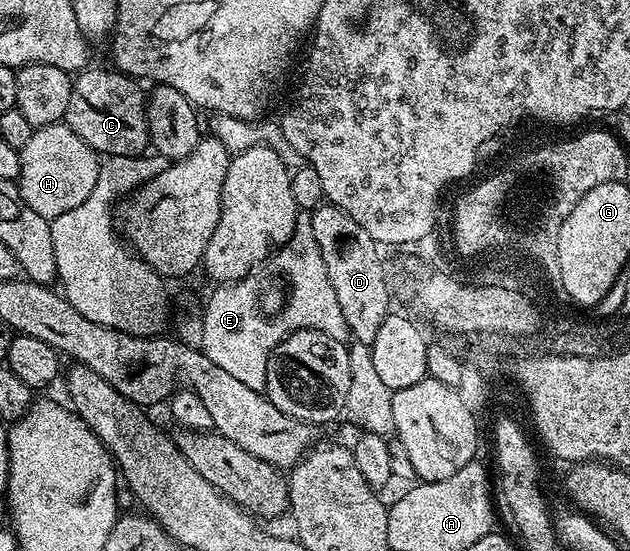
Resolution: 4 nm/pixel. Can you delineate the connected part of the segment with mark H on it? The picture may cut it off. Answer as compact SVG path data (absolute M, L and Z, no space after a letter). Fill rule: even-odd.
M65 123L53 125L40 125L34 135L25 143L25 147L19 150L21 159L21 171L19 172L19 194L37 215L52 219L70 211L73 207L80 206L90 196L93 187L96 186L100 154L89 148L79 135L73 135L73 131Z

